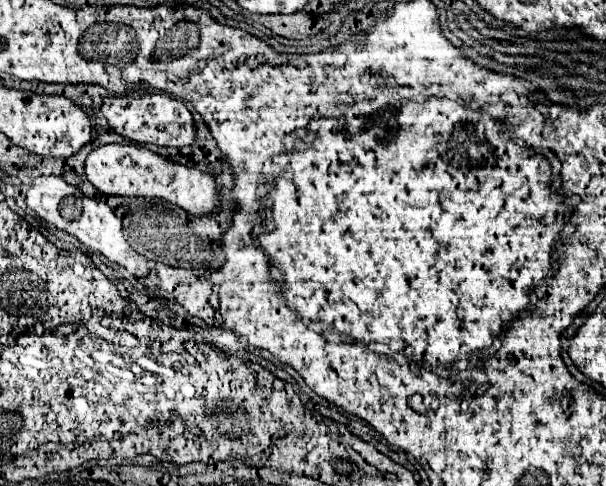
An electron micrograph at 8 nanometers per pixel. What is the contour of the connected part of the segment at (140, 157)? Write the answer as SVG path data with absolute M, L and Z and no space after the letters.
M107 144L93 148L85 160L85 176L105 196L161 198L193 216L211 216L219 210L219 190L211 174L171 162L145 146Z

